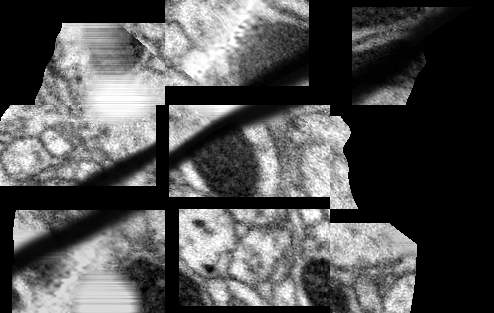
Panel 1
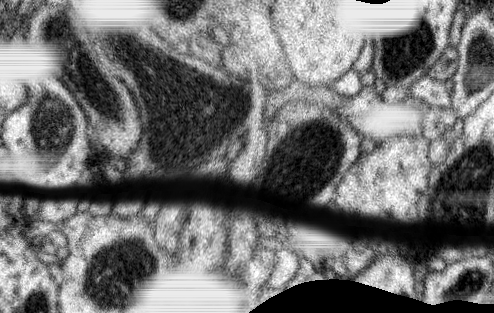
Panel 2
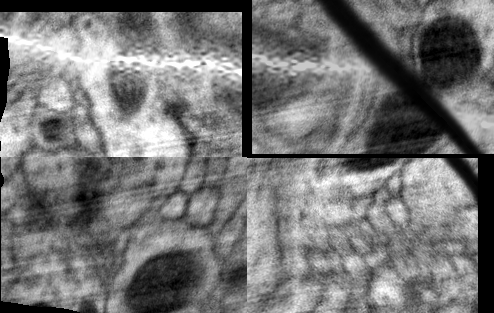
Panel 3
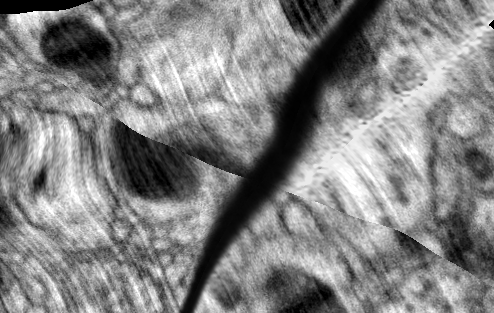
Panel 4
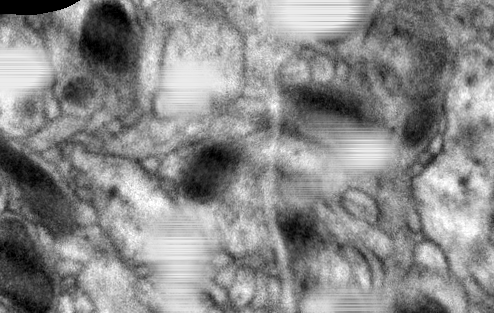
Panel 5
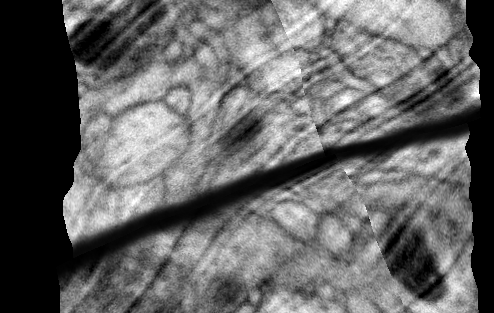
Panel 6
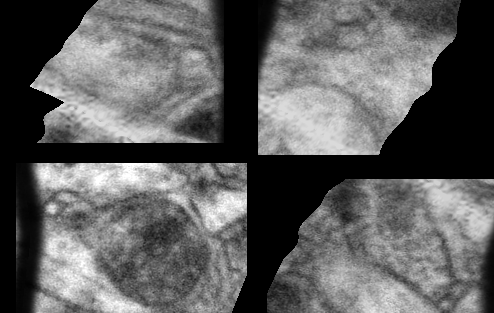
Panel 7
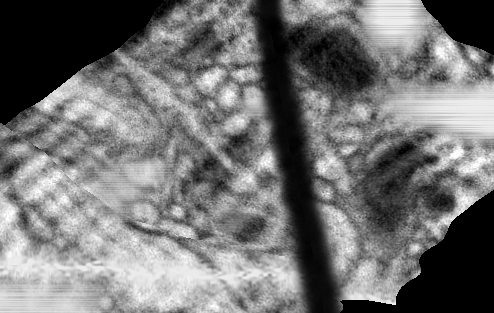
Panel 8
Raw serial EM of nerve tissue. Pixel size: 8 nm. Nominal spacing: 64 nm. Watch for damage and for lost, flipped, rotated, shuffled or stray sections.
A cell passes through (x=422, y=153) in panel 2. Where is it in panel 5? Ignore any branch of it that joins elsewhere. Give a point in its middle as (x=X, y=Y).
(x=133, y=209)

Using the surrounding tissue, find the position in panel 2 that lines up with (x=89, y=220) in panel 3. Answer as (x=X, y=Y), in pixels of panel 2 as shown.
(x=19, y=228)

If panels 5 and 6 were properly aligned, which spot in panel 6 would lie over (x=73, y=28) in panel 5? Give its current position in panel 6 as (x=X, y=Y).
(x=91, y=10)

